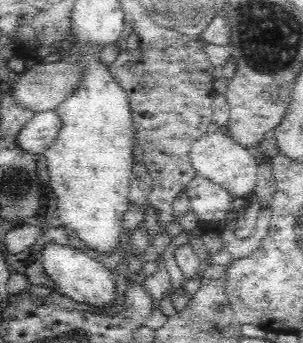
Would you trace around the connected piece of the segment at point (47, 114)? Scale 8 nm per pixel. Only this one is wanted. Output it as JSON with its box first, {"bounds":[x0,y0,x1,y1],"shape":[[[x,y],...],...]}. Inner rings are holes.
{"bounds":[16,111,61,159],"shape":[[[44,111],[30,119],[16,136],[16,145],[22,152],[37,159],[54,145],[61,121],[54,111]]]}

